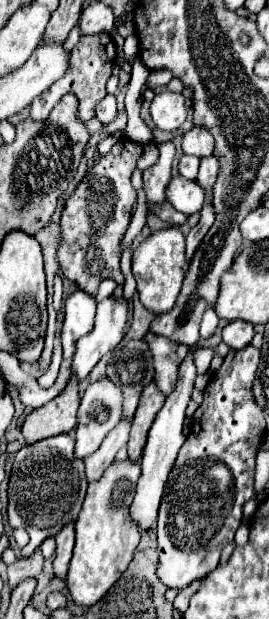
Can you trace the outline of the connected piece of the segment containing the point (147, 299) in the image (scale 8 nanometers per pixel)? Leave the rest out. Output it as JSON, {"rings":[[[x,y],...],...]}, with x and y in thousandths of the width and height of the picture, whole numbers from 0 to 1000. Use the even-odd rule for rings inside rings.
{"rings":[[[628,365],[569,375],[546,388],[532,388],[494,404],[494,446],[509,452],[517,485],[569,507],[606,507],[643,498],[688,449],[688,436],[695,436],[688,381],[658,365]]]}

